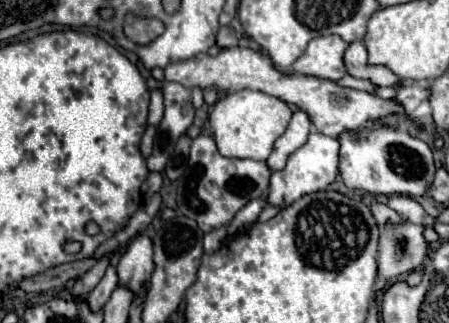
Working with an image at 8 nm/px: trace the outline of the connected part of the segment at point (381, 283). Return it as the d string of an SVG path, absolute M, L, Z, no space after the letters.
M403 218L401 224L385 224L379 234L379 254L377 254L377 280L375 280L375 292L383 292L391 282L395 282L399 276L405 276L413 270L419 270L425 260L429 258L429 242L423 236L425 224L413 224Z

